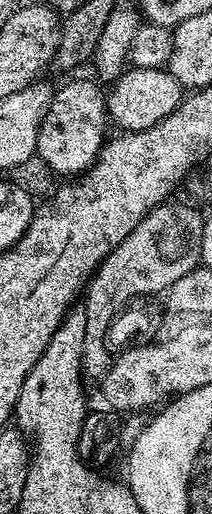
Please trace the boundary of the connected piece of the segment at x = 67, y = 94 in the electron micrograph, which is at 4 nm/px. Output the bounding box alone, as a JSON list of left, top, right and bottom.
[35,79,109,177]

